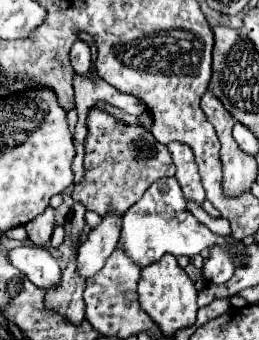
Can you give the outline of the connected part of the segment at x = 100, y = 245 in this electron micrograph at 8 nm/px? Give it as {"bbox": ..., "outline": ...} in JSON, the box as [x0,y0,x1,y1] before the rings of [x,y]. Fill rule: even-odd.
{"bbox":[78,211,120,279],"outline":[[[108,211],[108,215],[104,215],[102,221],[88,233],[88,239],[78,247],[78,273],[84,279],[96,275],[116,249],[120,239],[120,219],[120,213]]]}

